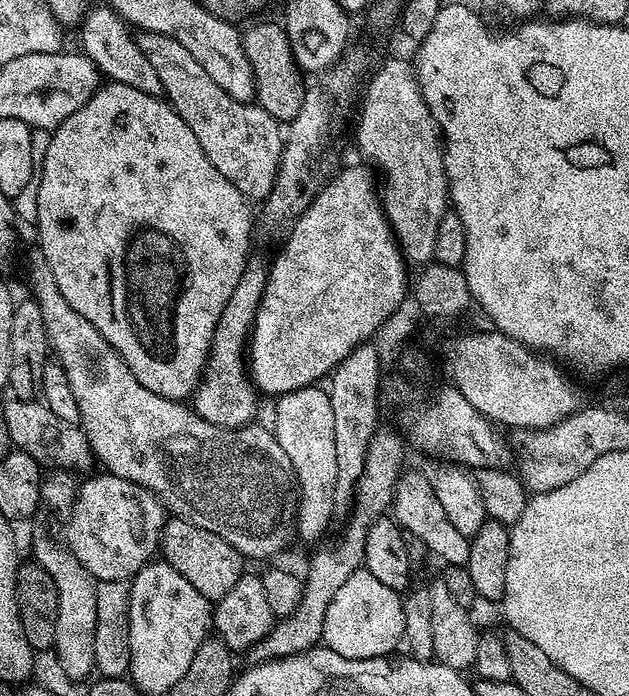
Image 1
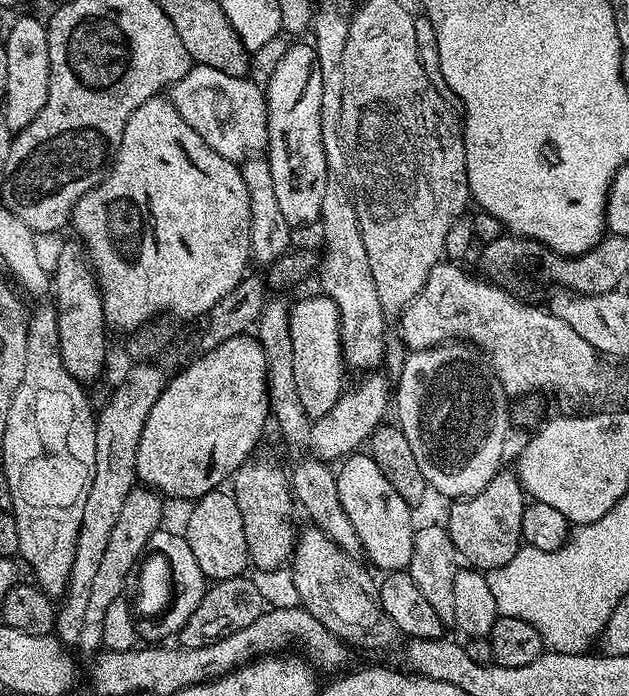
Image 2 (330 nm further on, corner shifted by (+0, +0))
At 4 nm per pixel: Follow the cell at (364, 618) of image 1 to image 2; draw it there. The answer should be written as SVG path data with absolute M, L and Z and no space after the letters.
M352 453L340 467L336 477L339 501L358 534L363 553L384 572L403 571L413 554L413 534L416 528L412 524L412 509L369 453Z

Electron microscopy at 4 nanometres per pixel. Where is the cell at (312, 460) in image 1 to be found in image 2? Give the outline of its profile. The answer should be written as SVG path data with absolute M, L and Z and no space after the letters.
M323 294L308 296L297 304L293 303L290 308L290 338L294 342L294 386L298 386L302 410L312 420L317 420L331 410L346 388L338 306Z

